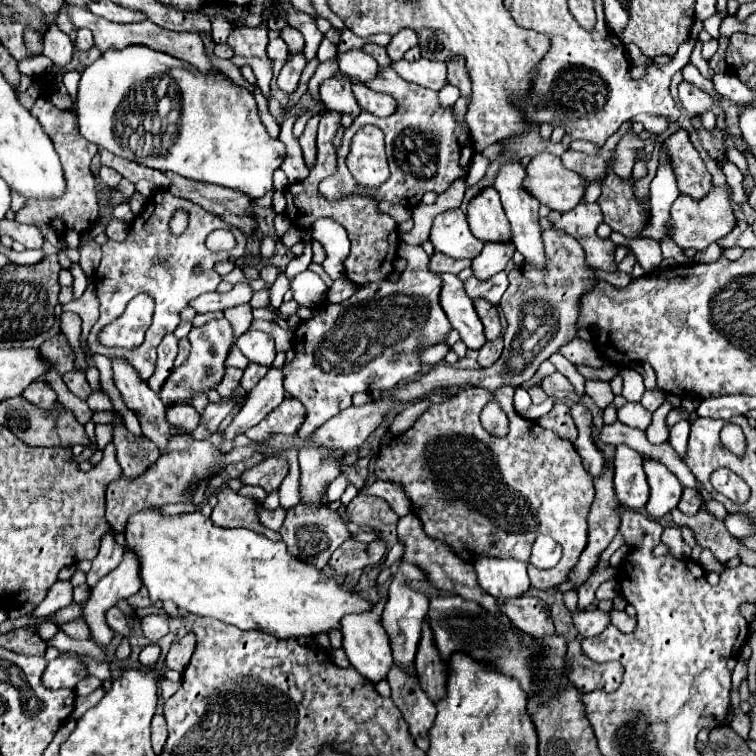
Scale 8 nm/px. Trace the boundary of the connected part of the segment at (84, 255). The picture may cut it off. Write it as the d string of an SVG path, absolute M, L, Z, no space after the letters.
M87 242L87 244L83 244L79 266L83 268L83 272L85 272L87 276L93 276L93 274L95 274L95 268L99 266L99 260L101 260L101 248L99 248L99 244L97 244L97 242Z

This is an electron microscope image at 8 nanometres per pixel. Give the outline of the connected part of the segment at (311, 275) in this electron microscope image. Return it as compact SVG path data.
M305 270L295 276L291 282L293 298L305 308L317 308L327 300L327 286L325 282L311 270Z

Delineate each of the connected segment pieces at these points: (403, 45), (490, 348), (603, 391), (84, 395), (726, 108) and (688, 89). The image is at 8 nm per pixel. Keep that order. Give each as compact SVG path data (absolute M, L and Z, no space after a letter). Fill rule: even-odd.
M403 28L403 30L399 30L399 32L393 36L391 44L387 46L387 54L389 54L389 58L391 58L393 62L397 62L397 60L403 58L403 54L405 54L409 48L413 48L413 46L417 46L417 44L419 44L419 36L415 34L415 30Z
M501 338L491 340L491 342L485 342L485 346L479 350L479 364L481 364L483 368L495 364L495 362L499 360L501 352L503 352L503 340L501 340Z
M589 380L587 384L585 384L585 392L593 398L593 402L601 408L601 410L605 410L611 402L613 402L613 398L615 398L615 394L611 392L611 386L609 386L609 382L599 382L599 380Z
M69 370L63 374L63 382L67 384L67 388L81 400L87 400L91 396L91 388L89 382L85 378L85 372L81 370Z
M719 98L717 102L719 102L719 106L721 106L723 112L725 112L725 130L727 130L729 138L733 140L735 148L737 148L741 154L747 154L747 152L749 152L749 146L747 146L747 142L743 140L743 134L741 134L741 128L739 128L739 116L741 116L739 104L735 104L735 102L729 100L729 98Z
M689 82L679 84L679 100L683 102L681 106L689 114L701 114L705 110L711 110L711 106L715 104L715 100L709 92L703 92L701 88L697 88L695 84L689 84Z

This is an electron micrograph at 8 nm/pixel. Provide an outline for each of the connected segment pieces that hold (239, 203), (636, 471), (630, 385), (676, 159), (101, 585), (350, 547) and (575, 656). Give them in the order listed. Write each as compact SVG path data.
M167 172L167 176L173 182L169 188L169 192L173 196L187 198L187 200L199 204L203 210L215 212L215 216L227 220L229 224L237 226L245 234L251 234L255 230L255 220L249 214L251 198L247 198L245 194L231 190L231 188L217 186L217 184L187 180L187 178L181 178L171 172Z
M619 444L615 452L615 492L617 500L631 510L643 508L649 498L643 458L627 444Z
M627 368L621 372L623 374L623 392L621 396L627 400L627 402L639 402L639 398L643 396L645 392L645 386L643 386L643 378L633 370L633 368Z
M679 130L677 134L667 136L665 144L671 152L671 164L677 174L681 194L691 196L693 200L705 198L713 188L713 180L703 160L699 158L699 152L689 142L689 134L685 130Z
M125 552L119 568L111 570L103 580L97 582L97 586L91 588L91 598L83 610L83 620L87 620L87 626L97 642L107 644L113 640L113 630L107 626L103 612L115 606L117 600L139 592L143 586L139 568L139 556L135 552Z
M347 540L345 544L341 544L331 560L329 560L329 568L331 572L339 578L343 574L355 572L355 570L365 570L365 568L373 568L381 562L381 558L385 556L387 548L385 542L375 540L375 542L357 542L357 540Z
M571 640L567 646L567 660L571 664L571 684L579 692L613 692L623 678L623 666L619 662L597 664L583 656L583 648L577 640Z

